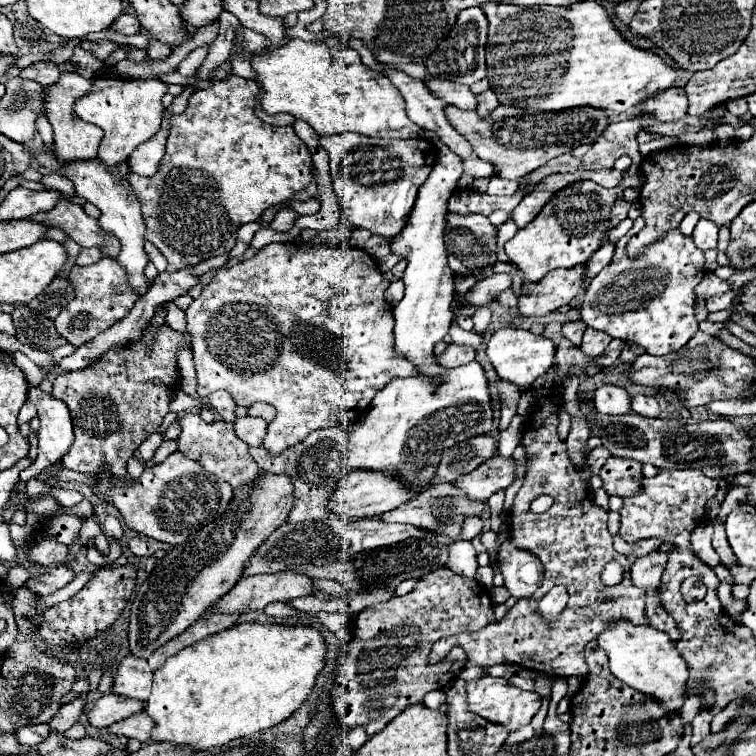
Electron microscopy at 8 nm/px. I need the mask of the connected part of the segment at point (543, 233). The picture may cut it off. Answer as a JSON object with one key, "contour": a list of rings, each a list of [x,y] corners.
{"contour":[[[591,180],[575,182],[559,190],[539,212],[539,216],[521,228],[507,244],[505,252],[515,266],[525,274],[525,280],[539,282],[547,272],[555,268],[571,268],[587,262],[595,250],[599,250],[603,236],[609,228],[609,214],[615,198],[623,192],[617,188],[603,188]]]}

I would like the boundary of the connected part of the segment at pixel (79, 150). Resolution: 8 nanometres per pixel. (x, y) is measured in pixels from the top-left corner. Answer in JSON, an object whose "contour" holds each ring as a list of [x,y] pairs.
{"contour":[[[61,74],[61,78],[57,80],[57,84],[49,86],[43,92],[43,104],[45,104],[45,114],[53,126],[55,132],[55,154],[61,160],[91,160],[97,156],[97,148],[99,142],[103,138],[103,130],[99,126],[93,126],[89,122],[83,122],[75,112],[73,112],[73,104],[75,100],[83,98],[89,90],[93,88],[93,80],[87,80],[79,74]]]}

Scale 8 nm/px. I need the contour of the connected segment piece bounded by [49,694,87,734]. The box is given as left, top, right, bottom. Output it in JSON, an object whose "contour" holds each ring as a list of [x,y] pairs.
{"contour":[[[81,694],[79,698],[75,698],[73,702],[67,702],[59,708],[59,714],[53,716],[53,720],[49,722],[51,730],[57,730],[59,734],[63,734],[67,728],[71,728],[75,722],[79,722],[79,718],[85,712],[85,704],[87,704],[87,694]]]}

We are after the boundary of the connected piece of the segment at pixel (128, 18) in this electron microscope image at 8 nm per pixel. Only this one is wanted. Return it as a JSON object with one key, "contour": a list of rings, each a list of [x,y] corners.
{"contour":[[[121,14],[121,16],[111,24],[111,28],[117,30],[117,32],[121,32],[121,34],[131,36],[131,34],[137,34],[137,32],[141,30],[141,24],[139,24],[137,16],[133,16],[133,14]]]}

